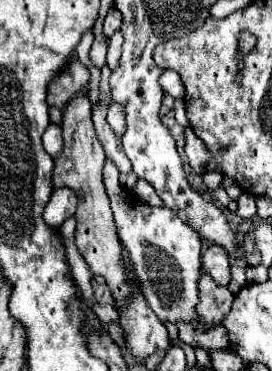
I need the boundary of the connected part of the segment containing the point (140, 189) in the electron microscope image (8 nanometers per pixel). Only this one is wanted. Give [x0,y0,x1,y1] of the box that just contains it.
[133,178,165,206]

